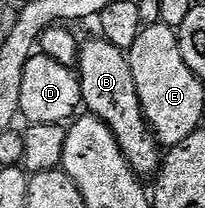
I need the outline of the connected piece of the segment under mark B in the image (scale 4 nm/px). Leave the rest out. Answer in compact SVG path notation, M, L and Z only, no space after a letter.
M103 38L85 39L80 45L80 98L83 107L96 116L114 134L126 162L133 172L141 178L151 177L160 167L162 159L161 145L156 143L156 135L142 114L138 102L138 90L134 86L134 74L125 49L106 42Z

